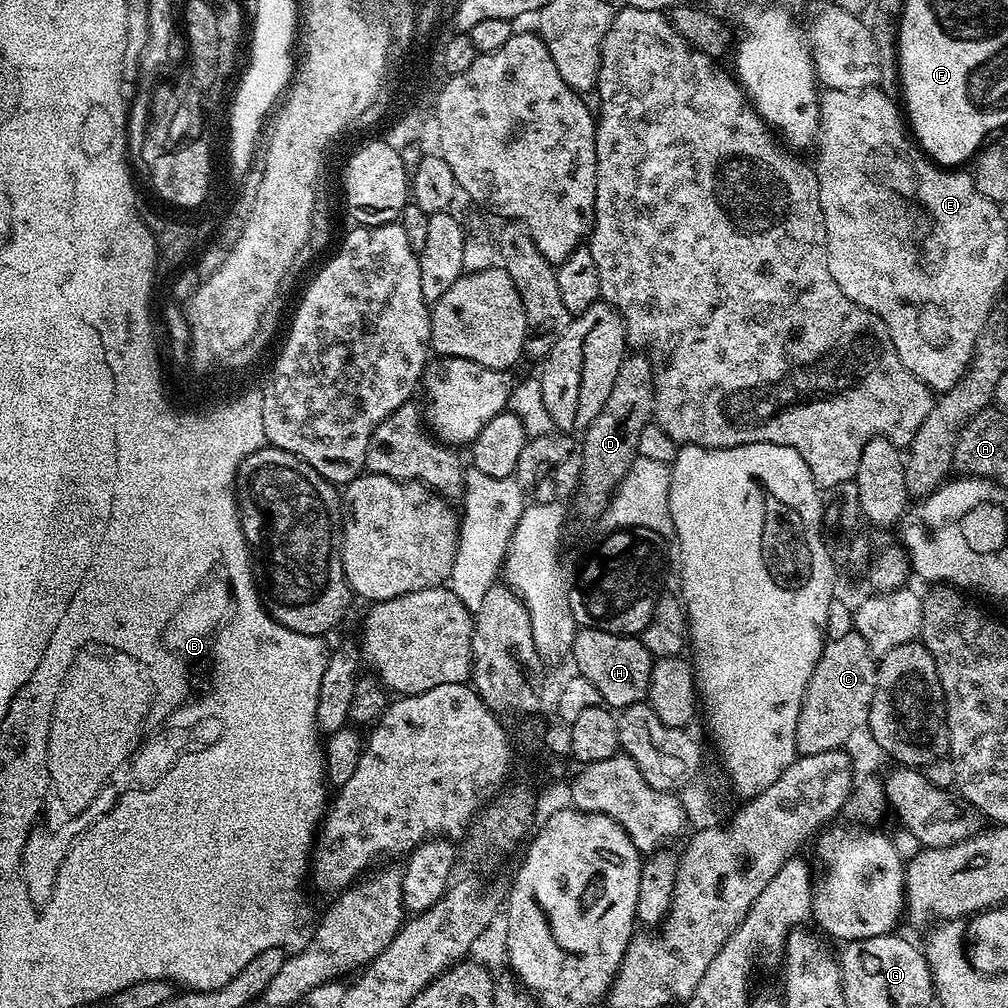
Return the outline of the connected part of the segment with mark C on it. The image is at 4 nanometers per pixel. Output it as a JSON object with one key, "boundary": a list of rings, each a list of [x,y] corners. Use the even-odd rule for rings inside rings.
{"boundary":[[[855,630],[825,643],[814,673],[807,680],[795,727],[796,751],[800,756],[843,750],[850,756],[857,777],[878,772],[884,755],[868,724],[877,684],[876,666],[874,654]]]}

